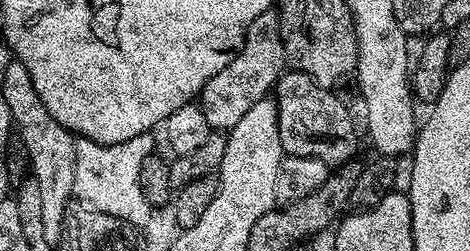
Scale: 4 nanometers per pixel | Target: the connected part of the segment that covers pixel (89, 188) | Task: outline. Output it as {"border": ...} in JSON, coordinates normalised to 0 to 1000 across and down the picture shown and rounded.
{"border":[[[309,526],[253,574],[206,574],[194,558],[160,554],[157,781],[177,817],[238,853],[238,869],[255,869],[279,908],[300,916],[319,876],[323,817],[298,761],[298,661],[306,661],[306,629],[330,618],[328,550],[321,530]]]}

